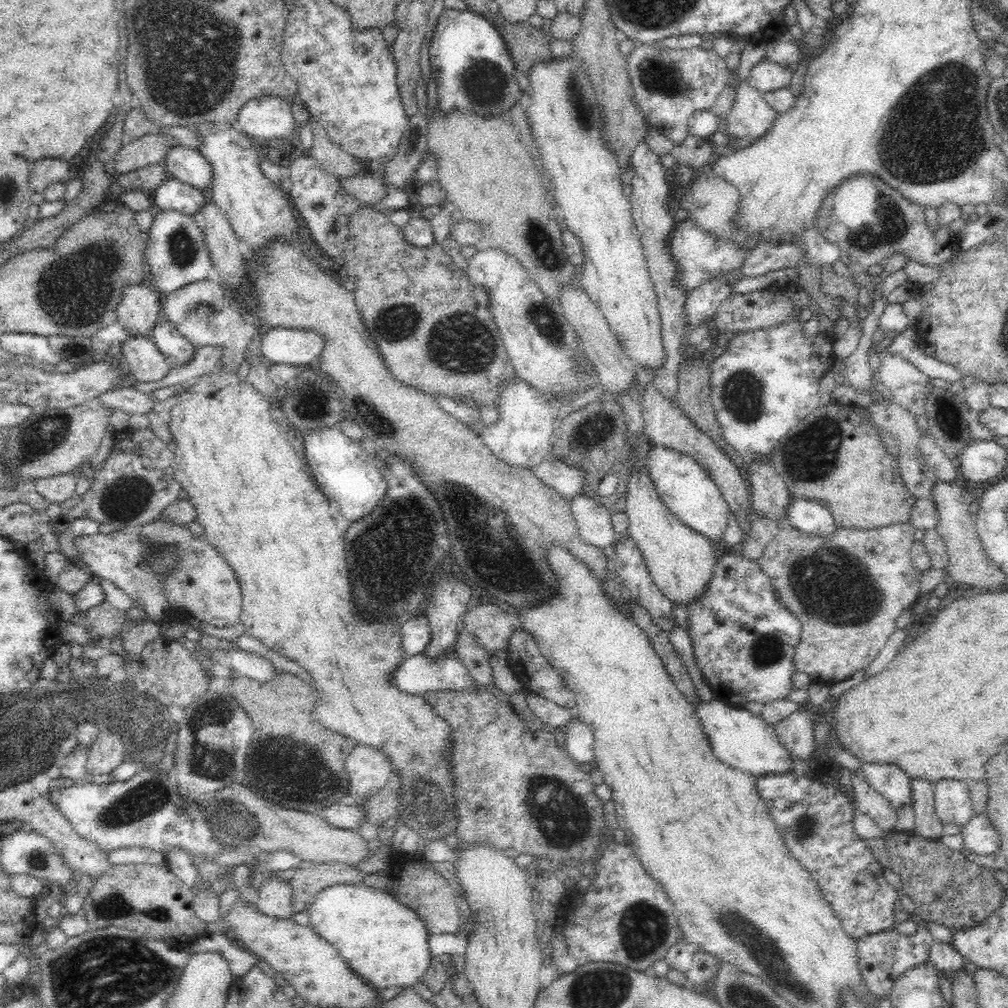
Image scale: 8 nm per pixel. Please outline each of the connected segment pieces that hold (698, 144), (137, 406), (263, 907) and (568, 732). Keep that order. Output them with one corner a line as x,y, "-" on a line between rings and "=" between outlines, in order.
690,135
684,142
672,148
670,156
676,164
684,164
690,168
702,168
710,161
710,155
716,149
708,140
703,137
=
134,387
112,388
97,398
102,407
114,409
116,412
124,411
129,417
134,414
146,415
155,405
155,400
150,394
140,392
=
270,876
264,880
262,888
258,891
257,910
269,918
292,919
295,913
291,905
292,894
290,882
283,882
283,880
=
574,718
566,724
565,730
565,749
568,754
576,761
592,762
594,758
594,741
593,730
578,718

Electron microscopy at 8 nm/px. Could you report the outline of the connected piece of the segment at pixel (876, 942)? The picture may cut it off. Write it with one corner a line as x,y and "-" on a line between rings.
921,919
918,928
912,934
903,934
895,928
882,930
857,939
857,951
859,952
858,964
864,983
868,985
868,991
878,998
888,998
894,982
900,978
909,968
924,964
929,960
929,952
935,941
932,933

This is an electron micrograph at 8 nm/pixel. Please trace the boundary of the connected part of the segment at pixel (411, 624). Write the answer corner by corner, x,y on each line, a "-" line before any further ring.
419,614
406,618
406,622
400,626
400,634
402,634
402,649
406,656
422,653
431,638
428,617
424,614

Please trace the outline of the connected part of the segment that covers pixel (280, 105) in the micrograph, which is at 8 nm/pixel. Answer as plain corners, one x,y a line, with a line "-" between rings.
263,96
248,100
239,110
237,127
250,139
270,140
287,144
289,149
297,146
294,115
291,103
279,96

